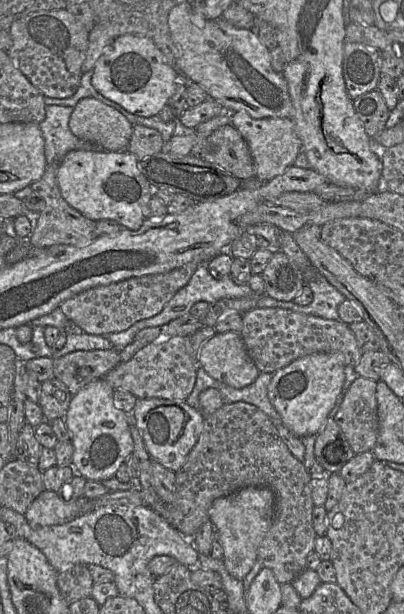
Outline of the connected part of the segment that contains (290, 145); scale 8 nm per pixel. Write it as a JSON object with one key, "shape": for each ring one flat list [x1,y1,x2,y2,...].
{"shape":[[235,111,230,114,234,126,246,141,255,166,255,180,267,182,282,174,294,165,297,155,302,152,301,141,295,132,291,118,252,118,246,111]]}

